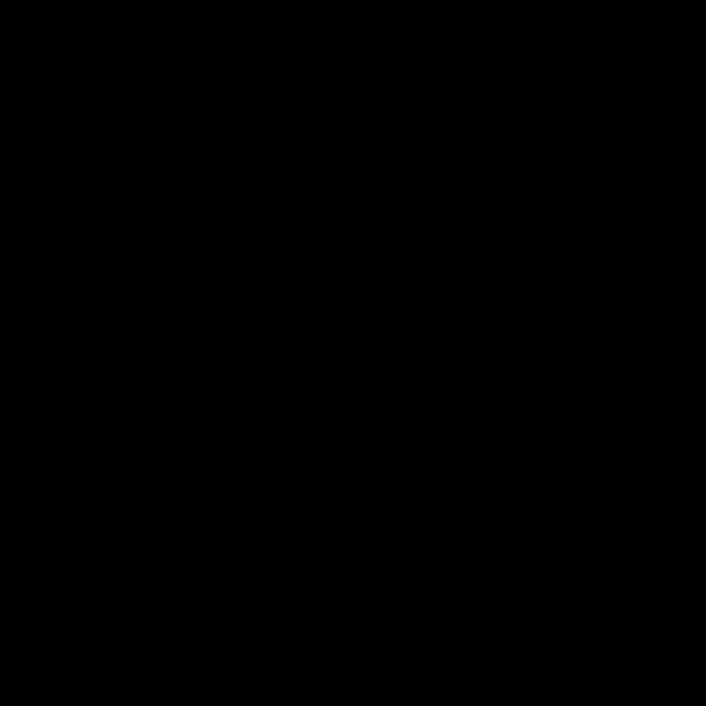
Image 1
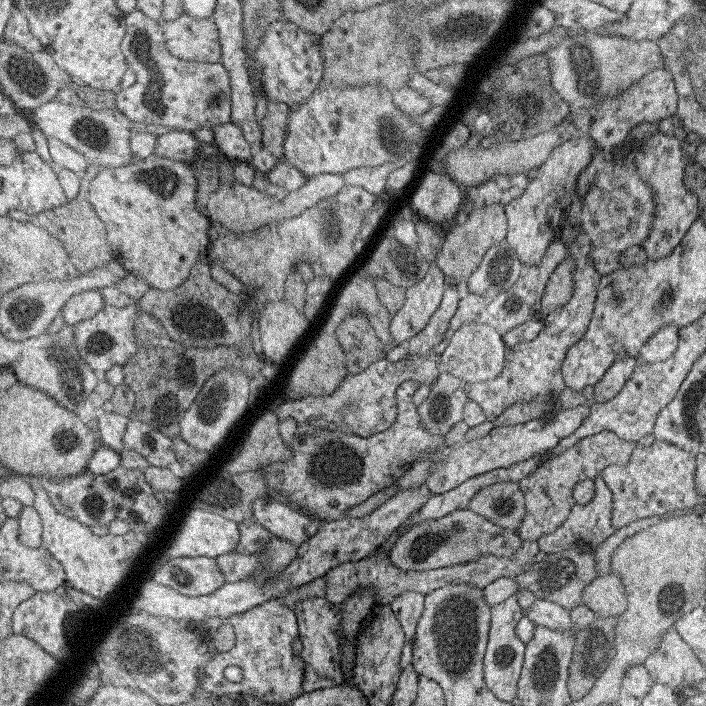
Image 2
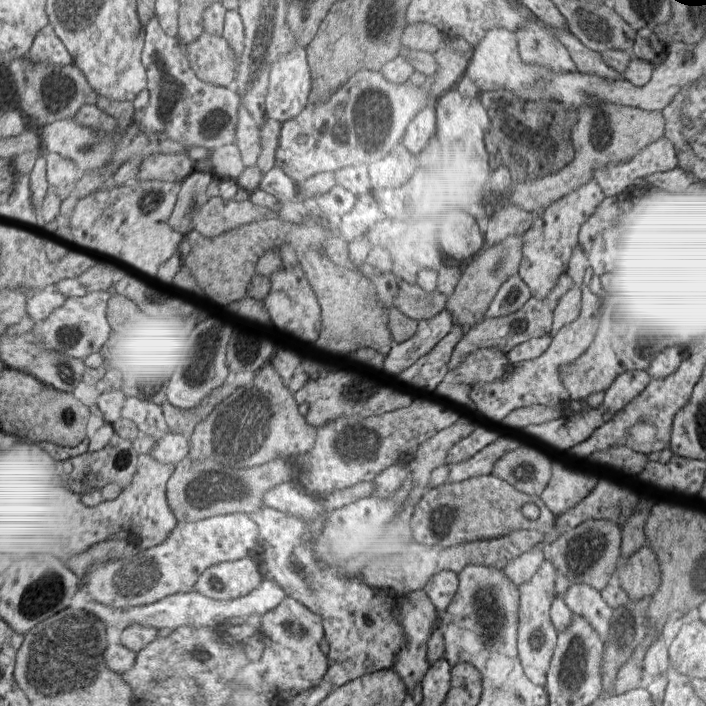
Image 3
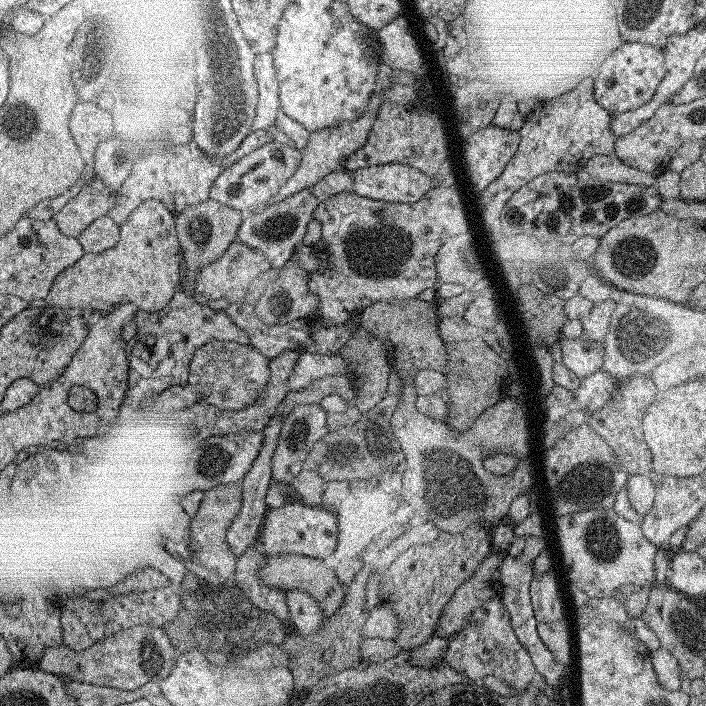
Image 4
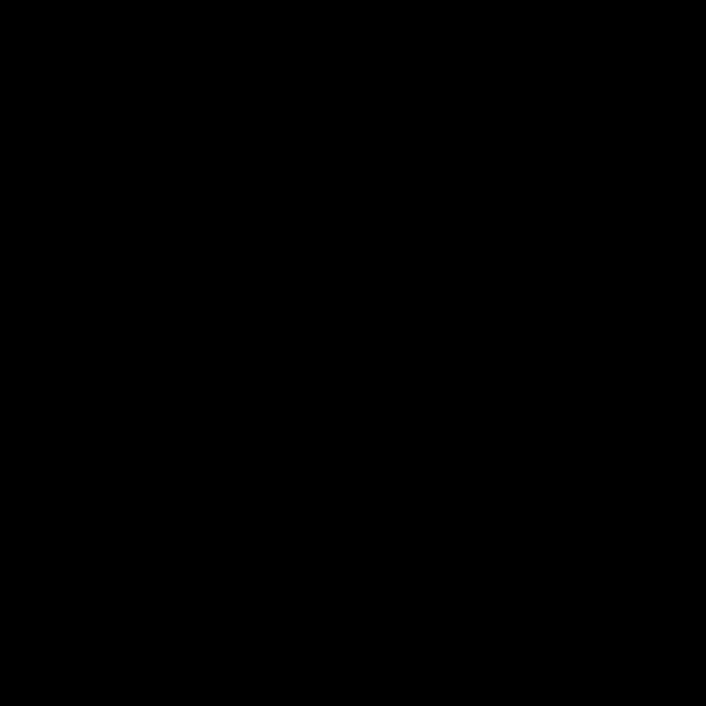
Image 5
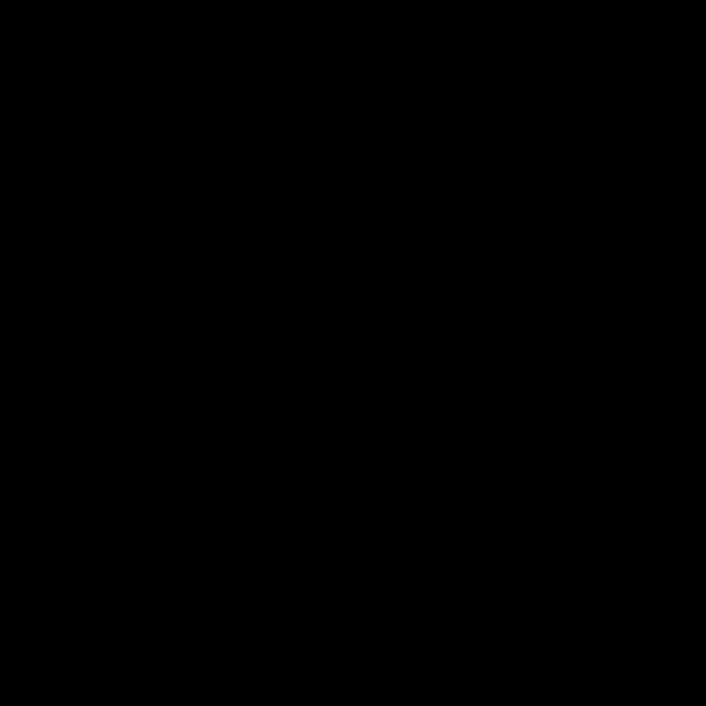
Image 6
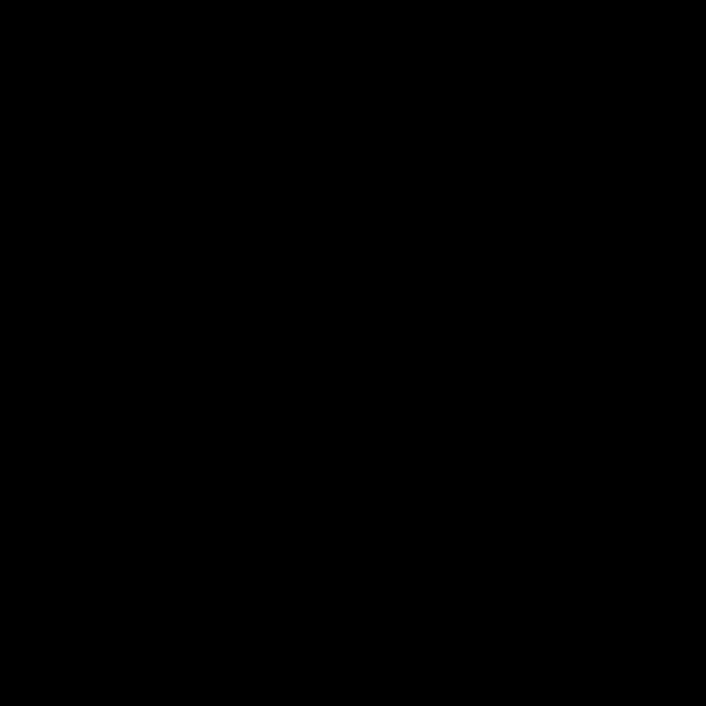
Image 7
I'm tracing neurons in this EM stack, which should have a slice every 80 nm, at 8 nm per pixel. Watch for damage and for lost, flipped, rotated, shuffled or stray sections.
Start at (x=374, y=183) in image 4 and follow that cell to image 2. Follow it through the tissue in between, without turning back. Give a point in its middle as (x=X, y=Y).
(x=292, y=527)

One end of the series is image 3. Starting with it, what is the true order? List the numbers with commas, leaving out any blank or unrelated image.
3, 2, 4

